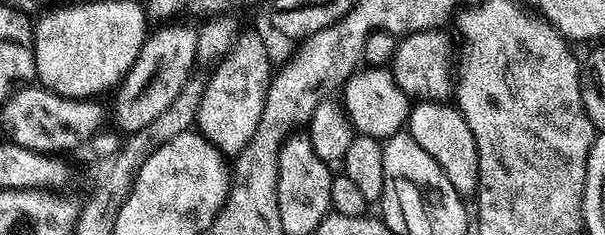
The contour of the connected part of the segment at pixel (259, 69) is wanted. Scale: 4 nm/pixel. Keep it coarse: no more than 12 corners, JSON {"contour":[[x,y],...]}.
{"contour":[[241,31],[211,72],[195,127],[232,158],[266,102],[274,64]]}

